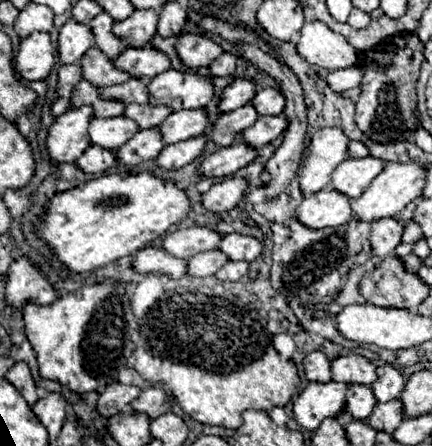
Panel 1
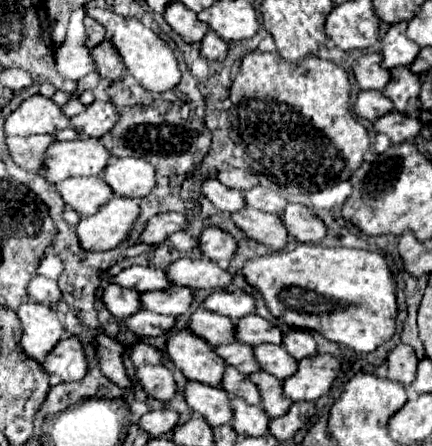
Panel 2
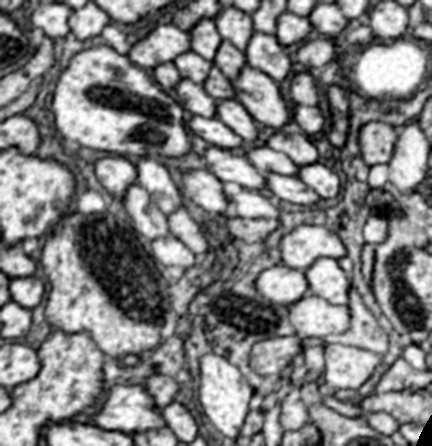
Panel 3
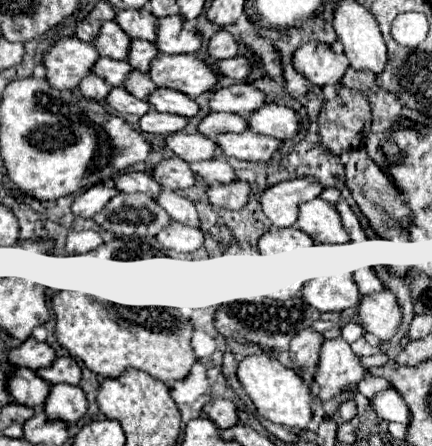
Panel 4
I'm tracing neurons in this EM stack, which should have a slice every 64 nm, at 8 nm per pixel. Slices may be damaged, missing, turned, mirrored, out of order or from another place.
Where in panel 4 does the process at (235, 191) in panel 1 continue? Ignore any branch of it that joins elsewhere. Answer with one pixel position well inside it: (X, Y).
(174, 173)

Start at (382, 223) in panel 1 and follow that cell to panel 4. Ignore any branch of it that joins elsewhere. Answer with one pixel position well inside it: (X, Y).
(305, 347)

